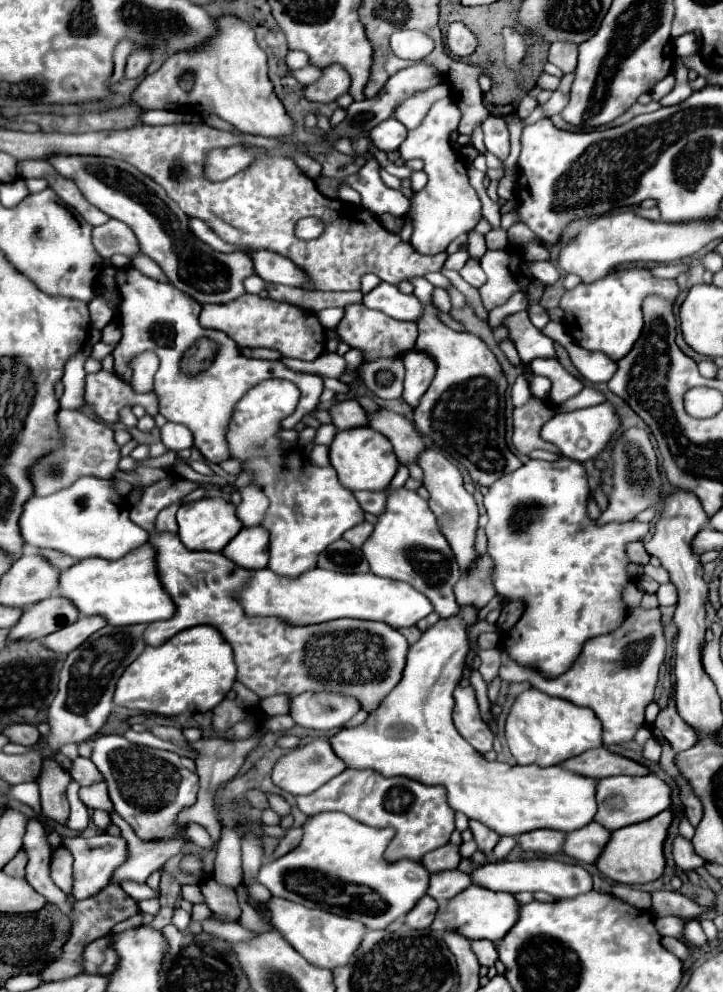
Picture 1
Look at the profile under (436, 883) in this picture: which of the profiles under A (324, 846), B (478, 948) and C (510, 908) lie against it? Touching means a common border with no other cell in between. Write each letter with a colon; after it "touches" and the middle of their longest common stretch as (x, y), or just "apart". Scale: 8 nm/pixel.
A: touches (428, 883)
B: apart
C: touches (456, 894)

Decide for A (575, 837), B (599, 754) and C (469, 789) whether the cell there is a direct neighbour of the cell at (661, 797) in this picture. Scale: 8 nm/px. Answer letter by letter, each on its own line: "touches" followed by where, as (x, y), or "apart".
A: touches (602, 825)
B: touches (622, 774)
C: touches (595, 800)

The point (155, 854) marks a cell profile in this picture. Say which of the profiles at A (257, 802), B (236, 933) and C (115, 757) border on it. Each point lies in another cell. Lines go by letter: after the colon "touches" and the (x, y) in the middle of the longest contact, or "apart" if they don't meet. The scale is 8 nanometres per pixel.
A: apart
B: apart
C: touches (140, 838)

